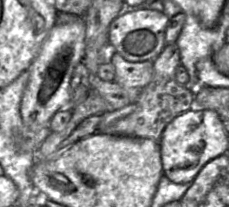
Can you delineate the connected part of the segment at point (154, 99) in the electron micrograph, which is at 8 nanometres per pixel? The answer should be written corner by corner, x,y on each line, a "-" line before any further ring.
177,44
166,45
153,61
153,77
141,90
141,94
135,103
135,110
126,117
115,121
114,124
101,133
147,138
159,143
165,127
176,116
190,110
193,106
194,92
187,86
179,84
175,78
176,68
180,63

